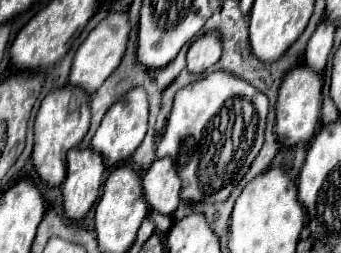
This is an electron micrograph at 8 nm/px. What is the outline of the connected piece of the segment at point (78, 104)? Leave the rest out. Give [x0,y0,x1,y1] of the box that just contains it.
[32,86,90,186]

